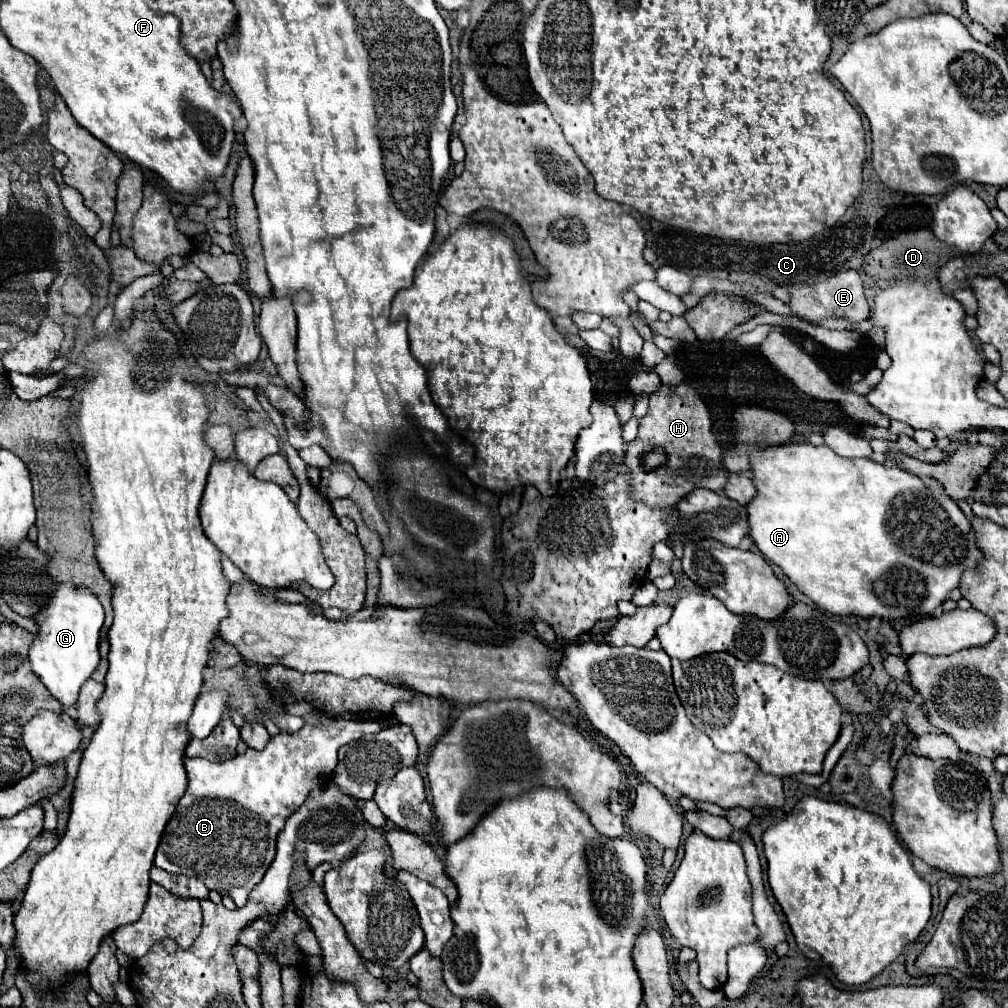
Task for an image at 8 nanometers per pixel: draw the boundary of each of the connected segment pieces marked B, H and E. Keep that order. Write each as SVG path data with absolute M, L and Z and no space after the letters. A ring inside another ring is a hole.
M334 718L324 720L320 724L304 724L304 728L294 734L276 734L270 738L264 750L246 748L244 754L236 754L224 762L210 762L206 758L186 758L184 766L188 772L188 788L180 798L176 814L170 818L164 830L154 858L154 866L170 874L198 878L206 884L208 890L222 890L236 902L236 906L244 906L250 890L262 880L276 856L276 836L284 828L286 818L300 808L312 788L323 786L330 776L332 780L338 748L362 738L368 732L376 734L396 724L396 720L356 722Z
M688 384L660 386L656 392L650 394L648 414L640 420L638 438L626 446L624 464L632 474L634 498L654 506L678 504L686 494L696 488L722 492L728 482L726 468L722 462L722 450L712 434L710 412L702 396ZM656 448L664 450L666 462L660 468L646 472L642 460L648 452Z
M846 270L836 276L832 276L826 282L812 284L812 286L794 286L790 290L790 310L794 316L810 322L810 324L820 324L830 318L846 318L852 328L856 328L860 322L868 320L870 316L870 306L864 296L864 284L858 276L856 270Z

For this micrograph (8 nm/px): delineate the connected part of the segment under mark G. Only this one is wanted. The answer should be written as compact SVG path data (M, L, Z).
M56 582L46 606L34 616L34 620L38 624L38 634L34 636L28 654L32 672L64 708L74 706L80 686L90 678L100 662L98 640L104 624L104 608L90 588Z

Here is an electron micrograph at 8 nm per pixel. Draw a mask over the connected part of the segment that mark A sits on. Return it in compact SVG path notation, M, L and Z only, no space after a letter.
M808 442L800 444L784 444L784 446L768 446L764 450L754 450L752 456L752 480L756 484L756 498L748 504L750 516L750 536L756 548L766 556L766 560L780 566L780 570L788 576L788 580L804 592L814 604L822 610L840 614L840 616L862 616L872 618L878 616L882 620L918 620L934 614L934 608L942 606L948 600L948 594L954 588L960 588L960 576L968 568L978 568L982 562L982 552L976 544L976 532L964 512L958 508L954 500L950 500L940 488L928 488L918 476L908 474L906 470L894 464L878 464L870 458L842 458L832 452L828 446L810 446Z

